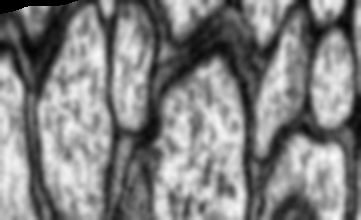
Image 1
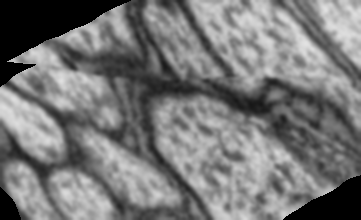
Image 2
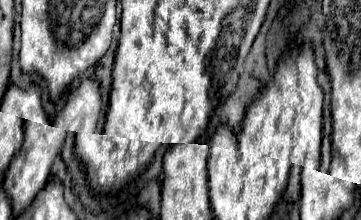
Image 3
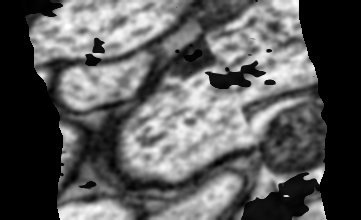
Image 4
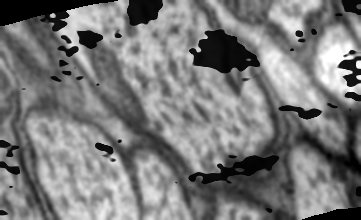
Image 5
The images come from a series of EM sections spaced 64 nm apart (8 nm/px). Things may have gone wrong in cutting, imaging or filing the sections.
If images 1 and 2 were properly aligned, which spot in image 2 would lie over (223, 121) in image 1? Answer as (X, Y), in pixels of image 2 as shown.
(192, 152)

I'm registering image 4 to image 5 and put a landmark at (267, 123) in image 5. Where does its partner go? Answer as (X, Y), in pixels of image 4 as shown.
(151, 179)

